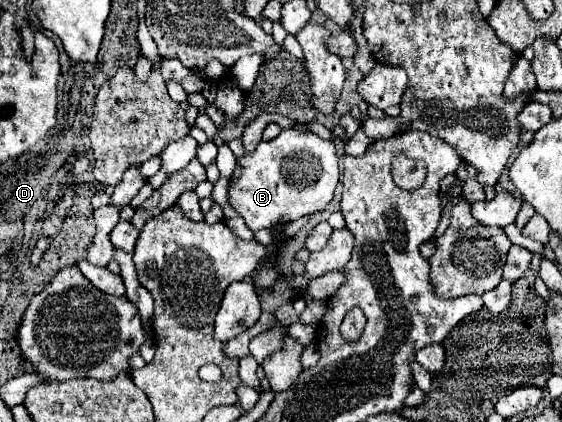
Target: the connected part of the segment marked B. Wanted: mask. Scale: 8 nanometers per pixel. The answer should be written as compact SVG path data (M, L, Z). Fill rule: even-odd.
M283 129L279 137L271 141L261 141L253 155L245 155L241 159L241 177L231 181L229 189L229 205L245 219L251 231L259 231L263 227L273 227L279 223L291 223L307 213L317 213L327 207L333 199L333 191L339 181L339 157L335 151L335 143L321 139L313 133L299 133L295 129Z

